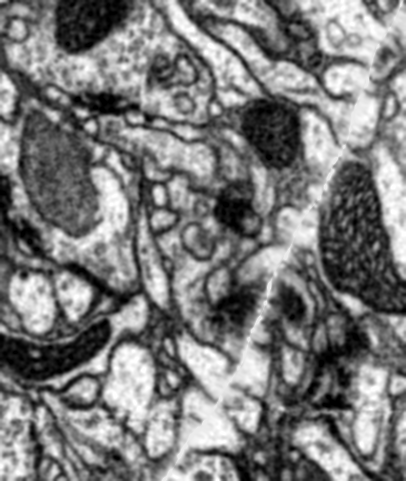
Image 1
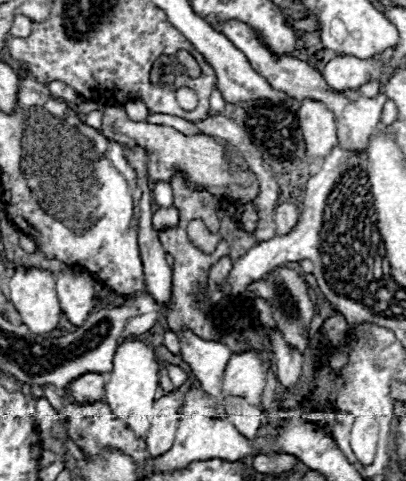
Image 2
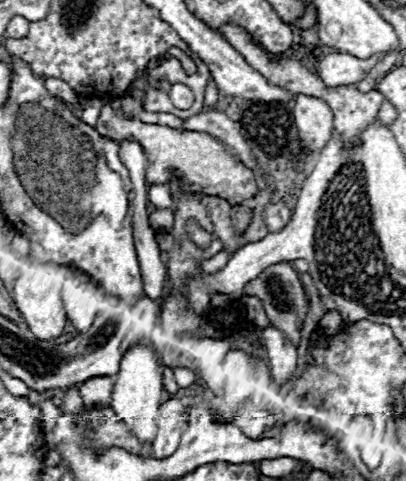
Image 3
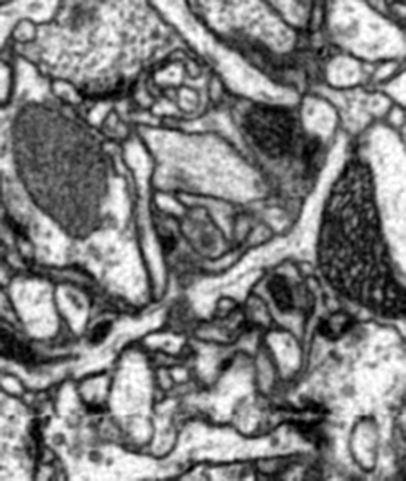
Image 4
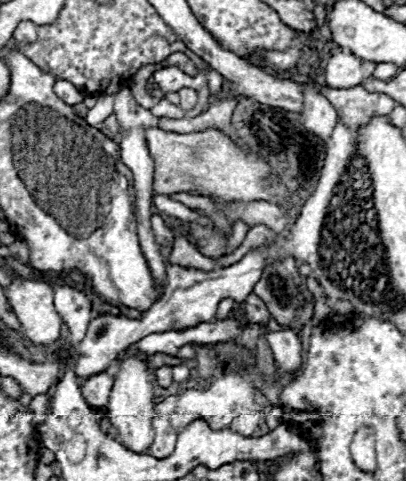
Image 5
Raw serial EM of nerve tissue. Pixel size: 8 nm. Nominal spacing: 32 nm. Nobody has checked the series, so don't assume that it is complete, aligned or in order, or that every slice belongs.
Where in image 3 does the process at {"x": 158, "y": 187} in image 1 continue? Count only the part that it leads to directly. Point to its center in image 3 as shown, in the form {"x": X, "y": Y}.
{"x": 159, "y": 197}

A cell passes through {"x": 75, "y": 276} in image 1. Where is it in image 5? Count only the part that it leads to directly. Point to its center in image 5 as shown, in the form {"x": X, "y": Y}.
{"x": 71, "y": 304}

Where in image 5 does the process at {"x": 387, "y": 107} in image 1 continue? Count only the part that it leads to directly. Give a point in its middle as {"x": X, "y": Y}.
{"x": 399, "y": 117}

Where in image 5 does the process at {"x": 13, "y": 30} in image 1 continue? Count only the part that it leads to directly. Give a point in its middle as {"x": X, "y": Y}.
{"x": 26, "y": 32}

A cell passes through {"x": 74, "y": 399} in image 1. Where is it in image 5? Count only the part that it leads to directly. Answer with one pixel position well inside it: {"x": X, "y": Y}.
{"x": 97, "y": 391}

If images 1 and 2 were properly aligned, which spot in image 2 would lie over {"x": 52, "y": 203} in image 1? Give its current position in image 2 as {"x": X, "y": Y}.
{"x": 54, "y": 199}

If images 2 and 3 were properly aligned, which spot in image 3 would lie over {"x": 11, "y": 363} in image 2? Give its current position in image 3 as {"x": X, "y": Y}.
{"x": 16, "y": 365}

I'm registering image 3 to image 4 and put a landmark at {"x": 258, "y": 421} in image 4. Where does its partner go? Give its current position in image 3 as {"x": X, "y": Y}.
{"x": 263, "y": 423}

